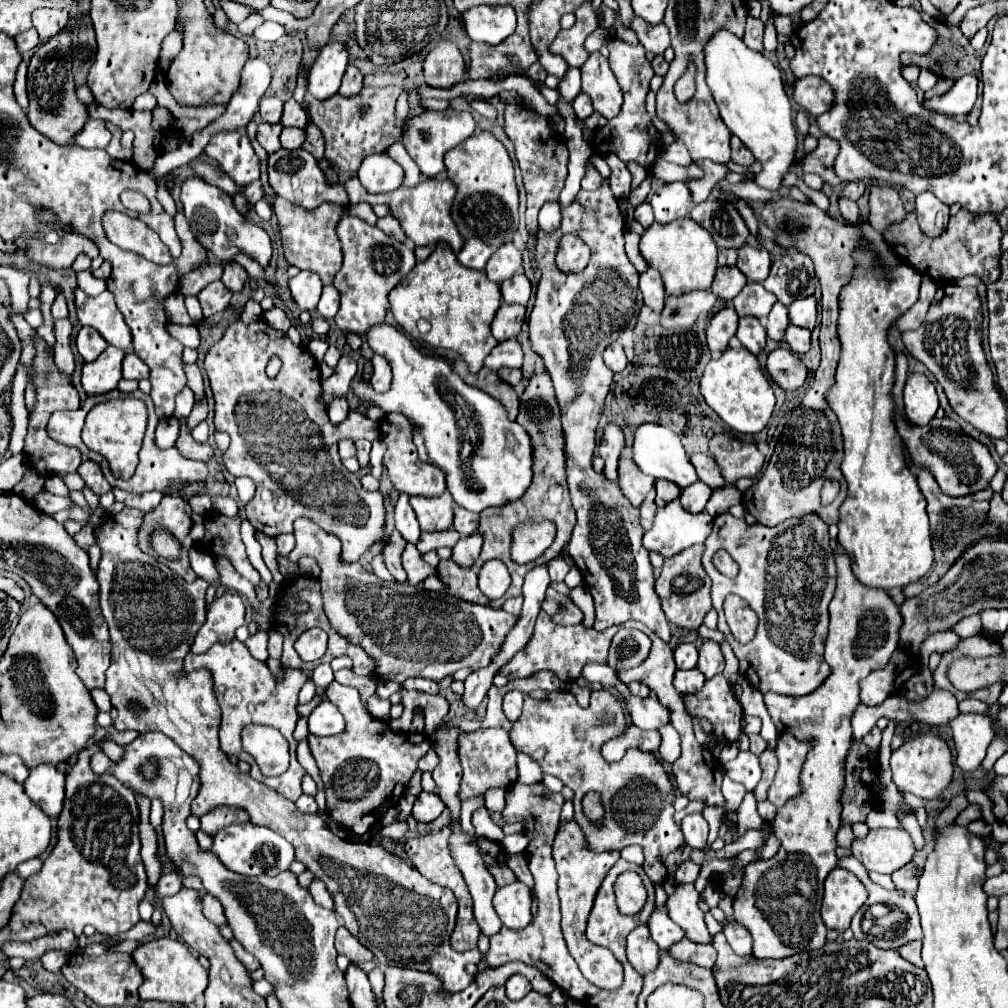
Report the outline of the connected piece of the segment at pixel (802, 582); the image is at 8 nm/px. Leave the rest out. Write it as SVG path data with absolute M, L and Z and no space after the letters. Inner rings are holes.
M723 513L715 517L713 531L707 537L707 549L703 553L703 569L711 577L711 599L713 607L719 613L717 629L725 635L725 641L731 645L737 661L739 661L739 675L743 675L757 691L765 693L779 693L779 695L807 695L815 691L823 679L829 675L829 667L823 659L823 647L827 639L827 625L829 625L829 601L835 591L835 559L829 547L829 533L827 525L815 515L793 517L785 523L775 527L765 525L747 525L745 519L735 519L731 513ZM717 549L725 549L739 565L739 573L735 579L723 577L711 563L711 557ZM735 593L739 595L759 617L757 635L751 643L739 643L733 639L725 615L723 615L723 599Z

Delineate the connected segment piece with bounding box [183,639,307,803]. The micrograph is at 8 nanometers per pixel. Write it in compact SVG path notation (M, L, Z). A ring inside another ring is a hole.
M231 641L227 645L215 645L209 651L201 653L201 655L187 655L183 661L183 669L185 671L195 671L195 669L207 669L211 673L213 679L213 691L215 697L219 701L223 719L221 719L221 729L219 729L219 741L221 741L221 751L227 755L235 755L241 761L251 761L251 757L241 749L241 741L239 741L239 733L245 725L249 723L259 723L259 725L271 725L277 727L283 737L289 741L289 753L291 753L291 765L283 775L277 777L263 777L259 773L257 763L251 765L251 777L265 783L267 787L271 787L273 791L277 791L279 795L283 795L289 801L297 801L303 791L301 791L301 779L305 775L305 769L297 763L295 759L295 749L297 749L297 741L293 739L293 731L299 719L297 713L297 693L301 689L301 685L307 679L307 673L303 673L301 669L293 669L293 667L283 667L283 677L277 679L269 667L263 661L257 661L251 657L251 653L247 651L247 647L241 641Z

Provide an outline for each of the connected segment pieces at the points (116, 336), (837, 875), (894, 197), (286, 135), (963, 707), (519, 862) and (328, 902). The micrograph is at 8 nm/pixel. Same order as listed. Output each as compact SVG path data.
M75 287L73 293L79 323L97 329L107 343L129 351L131 331L127 331L127 323L123 321L123 315L119 315L111 291L105 291L99 297L89 297L79 287Z
M835 867L825 879L825 897L821 917L827 929L845 931L853 915L867 899L865 885L847 869Z
M875 185L871 189L869 205L871 205L869 225L879 233L885 233L889 227L903 223L903 219L907 215L903 201L893 187Z
M283 127L281 131L281 145L285 149L299 149L305 141L305 131L295 129L295 127Z
M965 699L965 701L959 703L959 711L961 713L985 713L987 703L981 703L977 699Z
M519 853L519 855L507 855L507 865L515 873L517 881L533 887L533 877L531 877L531 873L527 869L527 857L523 853Z
M313 879L311 881L311 885L307 887L307 891L311 893L311 897L315 899L315 903L317 905L321 905L321 907L325 907L325 909L333 909L333 899L331 899L331 895L329 895L329 891L325 889L325 883L321 881L321 879Z

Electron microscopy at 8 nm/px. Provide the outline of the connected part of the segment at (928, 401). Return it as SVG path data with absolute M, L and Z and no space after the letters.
M911 373L903 391L905 415L915 425L925 425L939 409L935 385L923 373Z

